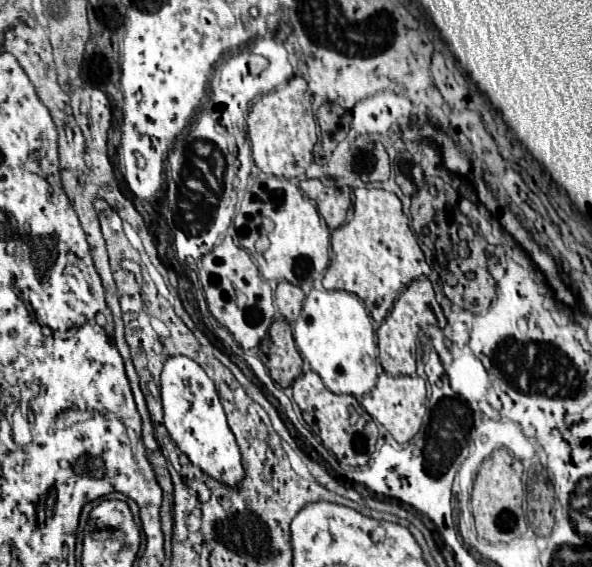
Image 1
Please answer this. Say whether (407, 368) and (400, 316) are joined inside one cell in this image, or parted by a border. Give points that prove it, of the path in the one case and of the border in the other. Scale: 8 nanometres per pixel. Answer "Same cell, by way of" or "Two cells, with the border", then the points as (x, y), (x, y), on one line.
Same cell, by way of (409, 363), (396, 337)

